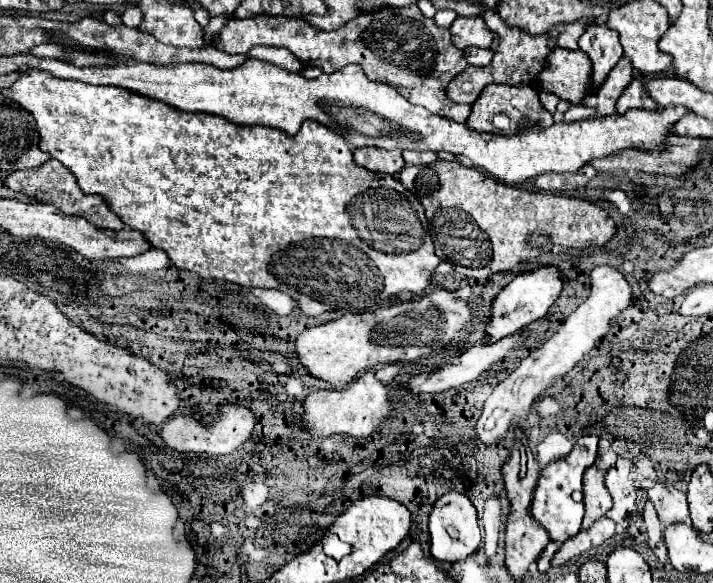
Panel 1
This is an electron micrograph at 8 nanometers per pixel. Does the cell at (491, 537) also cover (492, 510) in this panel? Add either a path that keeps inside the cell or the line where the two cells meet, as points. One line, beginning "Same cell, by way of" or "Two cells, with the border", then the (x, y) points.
Same cell, by way of (491, 524)

